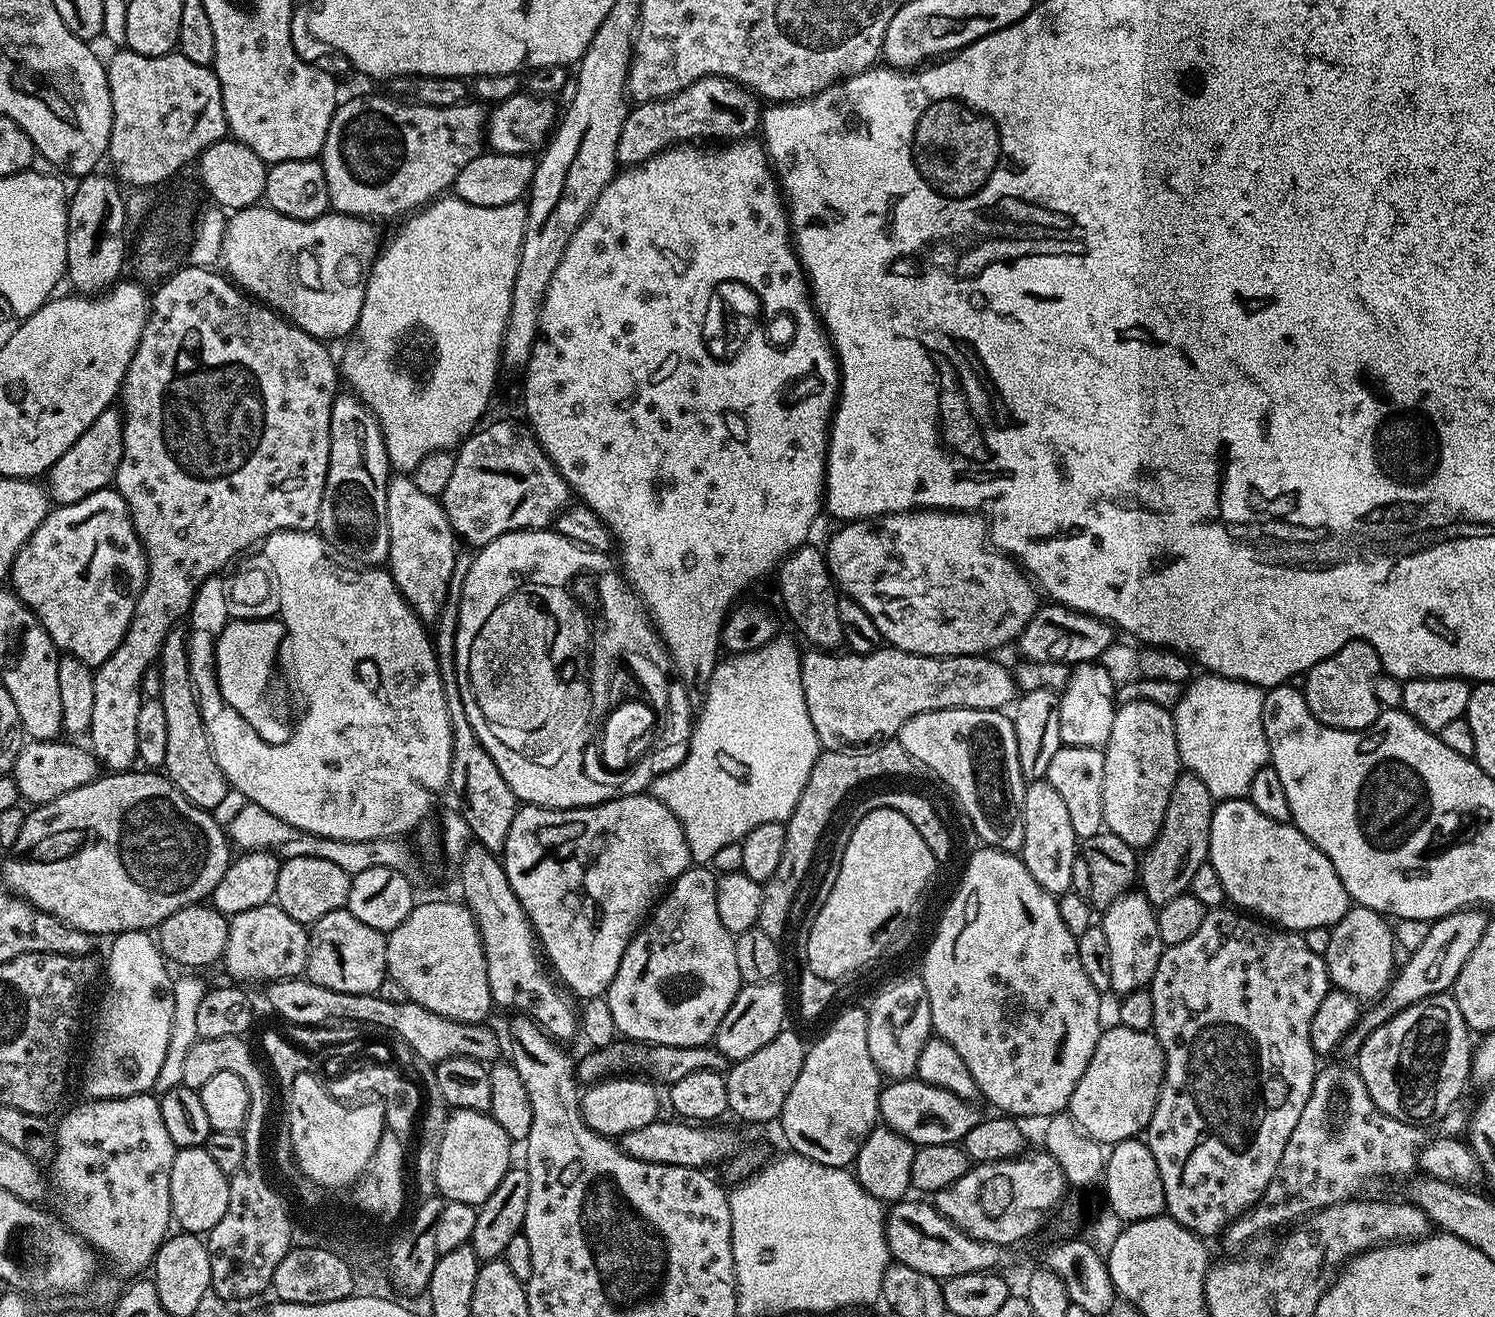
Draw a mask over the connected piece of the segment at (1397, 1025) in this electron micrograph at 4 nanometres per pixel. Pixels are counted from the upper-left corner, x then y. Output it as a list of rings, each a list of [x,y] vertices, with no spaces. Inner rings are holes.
[[[1441,994],[1414,1002],[1378,1026],[1378,1030],[1371,1032],[1360,1045],[1360,1057],[1354,1064],[1370,1098],[1385,1114],[1409,1122],[1435,1121],[1444,1117],[1459,1101],[1456,1099],[1463,1094],[1464,1087],[1469,1087],[1473,1051],[1474,1040],[1462,1018],[1462,1010],[1458,1010],[1458,1002],[1451,994]]]

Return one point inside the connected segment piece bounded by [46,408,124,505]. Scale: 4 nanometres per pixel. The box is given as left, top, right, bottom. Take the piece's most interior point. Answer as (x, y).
(91, 464)

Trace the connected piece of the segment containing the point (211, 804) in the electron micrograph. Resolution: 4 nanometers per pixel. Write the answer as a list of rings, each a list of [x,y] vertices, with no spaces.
[[[177,626],[170,630],[170,634],[166,634],[166,642],[158,657],[162,678],[158,698],[162,702],[162,710],[166,710],[166,762],[163,771],[175,788],[194,806],[216,810],[230,793],[230,785],[214,758],[204,729],[205,724],[191,682],[190,658],[187,657],[188,636],[182,629]]]

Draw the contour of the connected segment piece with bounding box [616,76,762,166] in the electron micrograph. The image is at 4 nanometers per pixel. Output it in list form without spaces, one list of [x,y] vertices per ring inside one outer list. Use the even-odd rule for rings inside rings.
[[[721,76],[698,78],[698,82],[678,90],[678,94],[636,104],[629,111],[622,126],[622,138],[618,138],[616,163],[620,166],[645,164],[654,154],[668,148],[684,146],[689,142],[708,142],[711,136],[716,142],[735,142],[751,137],[761,119],[761,101],[741,84]]]

